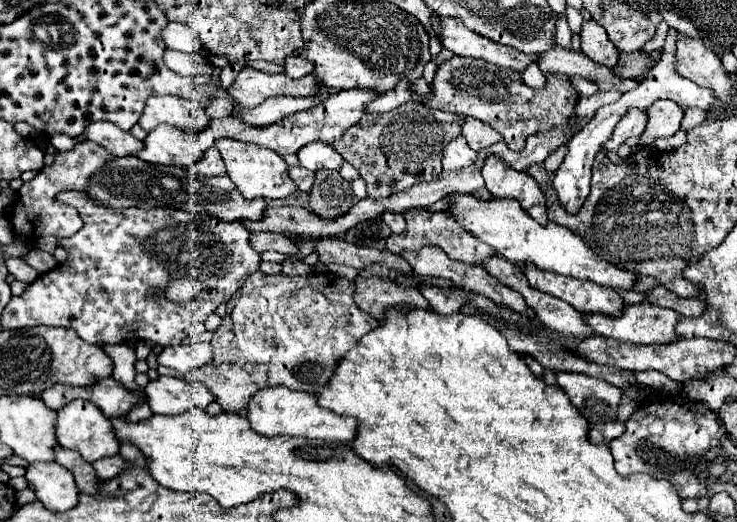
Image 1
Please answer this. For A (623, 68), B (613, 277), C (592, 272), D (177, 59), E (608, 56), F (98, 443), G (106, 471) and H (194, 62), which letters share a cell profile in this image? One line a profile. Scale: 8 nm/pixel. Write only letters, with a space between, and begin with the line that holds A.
A
B C
D H
E
F
G

